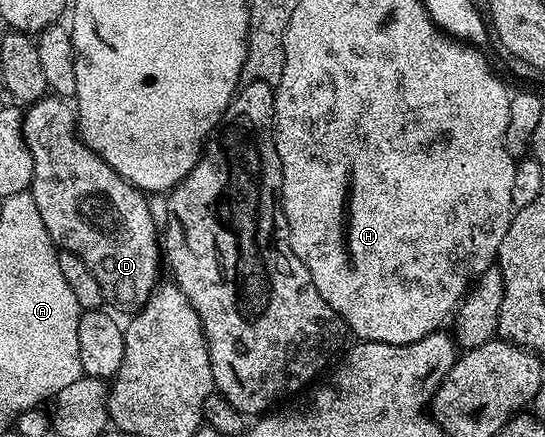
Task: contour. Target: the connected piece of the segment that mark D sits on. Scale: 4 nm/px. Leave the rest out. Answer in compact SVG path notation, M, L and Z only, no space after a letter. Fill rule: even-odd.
M47 95L35 101L25 110L22 120L22 134L26 136L26 146L32 157L32 167L34 168L34 178L30 184L29 193L36 199L36 208L40 210L40 219L44 219L44 227L48 227L48 235L54 240L55 245L61 247L65 252L72 255L80 255L80 259L84 259L84 267L88 267L88 271L92 271L92 275L96 279L96 283L100 283L103 294L107 298L115 297L122 305L134 305L140 307L150 298L150 292L159 284L158 278L158 261L160 265L160 225L154 222L154 213L150 210L147 194L141 189L137 189L134 185L130 185L116 171L112 171L112 167L108 167L108 163L104 163L102 159L93 153L86 144L82 142L82 138L76 128L76 113L73 108L70 109L65 100L57 95Z

